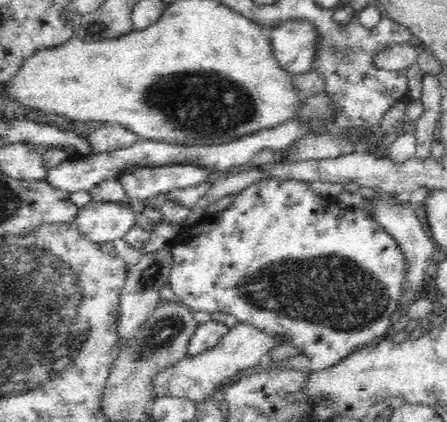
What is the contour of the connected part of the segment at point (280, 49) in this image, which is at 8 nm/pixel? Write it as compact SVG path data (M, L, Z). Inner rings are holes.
M293 19L268 31L275 59L289 73L305 73L314 67L320 35L309 19Z

